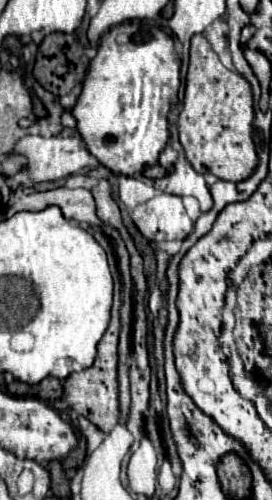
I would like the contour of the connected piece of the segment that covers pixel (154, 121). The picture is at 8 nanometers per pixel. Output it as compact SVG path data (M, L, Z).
M131 20L119 26L113 26L101 36L97 56L89 62L87 76L83 80L81 94L71 110L77 120L77 132L83 138L89 152L113 174L141 174L145 166L153 166L159 160L161 150L169 140L167 114L170 107L178 102L178 90L181 86L180 60L173 46L173 38L151 22Z

